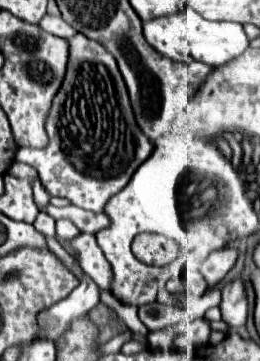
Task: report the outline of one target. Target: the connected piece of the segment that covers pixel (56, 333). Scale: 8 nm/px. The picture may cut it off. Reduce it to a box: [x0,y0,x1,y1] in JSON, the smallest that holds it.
[32,276,100,342]

